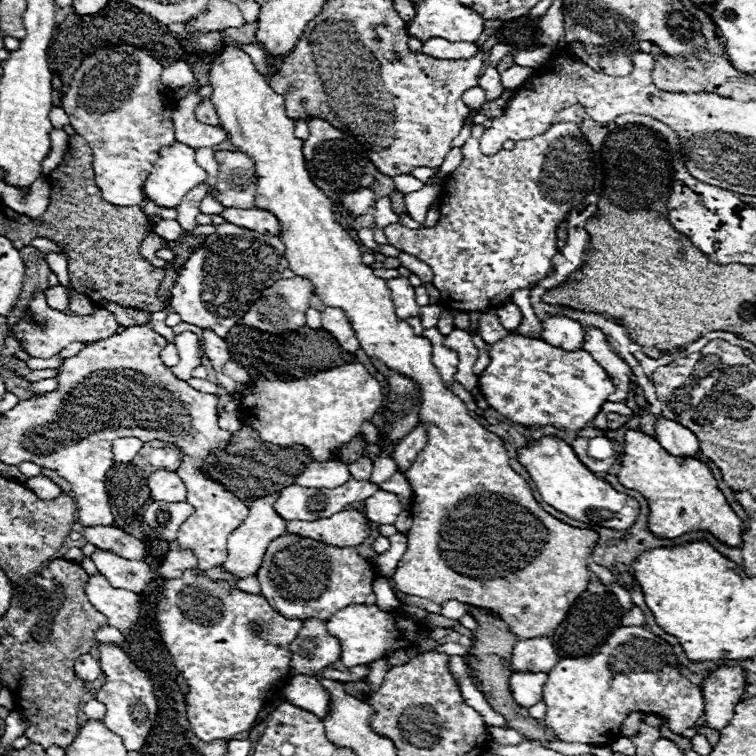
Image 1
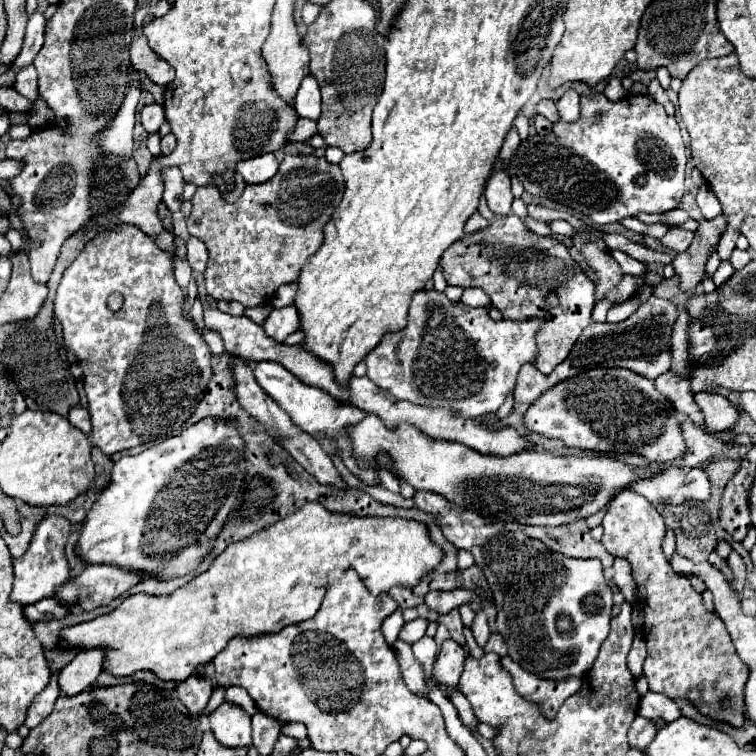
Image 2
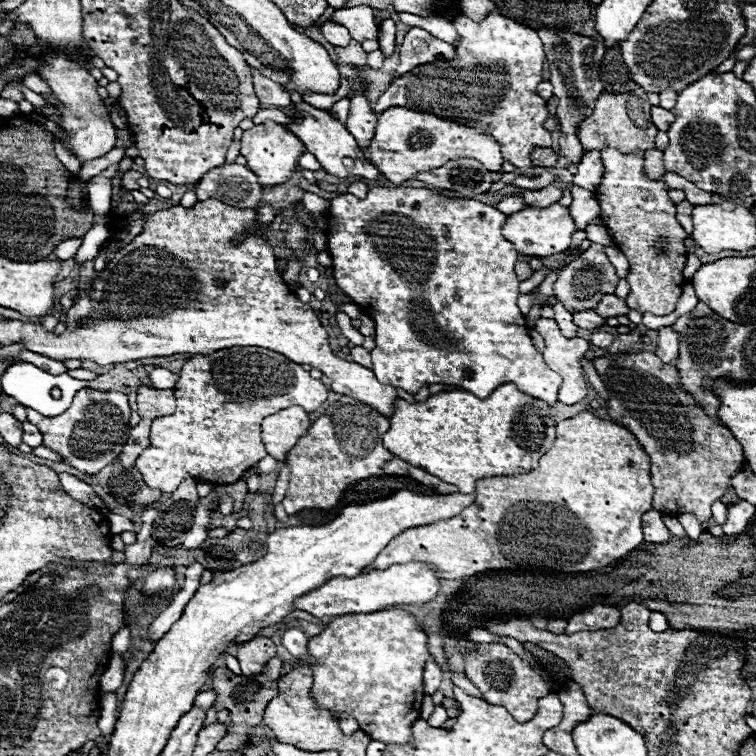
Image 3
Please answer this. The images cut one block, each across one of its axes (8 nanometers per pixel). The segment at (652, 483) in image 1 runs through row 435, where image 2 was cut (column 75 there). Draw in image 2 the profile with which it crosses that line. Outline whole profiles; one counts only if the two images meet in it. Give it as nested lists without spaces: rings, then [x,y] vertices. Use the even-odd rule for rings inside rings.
[[[310,502],[304,508],[300,508],[298,512],[286,516],[284,520],[278,520],[276,524],[272,524],[272,526],[268,526],[268,528],[264,528],[264,530],[260,530],[260,532],[256,532],[256,534],[252,534],[252,536],[248,536],[248,538],[244,538],[240,542],[234,542],[234,544],[226,546],[226,550],[212,560],[212,564],[210,564],[210,568],[206,572],[194,576],[188,584],[180,586],[174,594],[170,594],[170,596],[148,596],[148,594],[128,596],[116,610],[112,610],[108,614],[102,614],[102,616],[98,616],[98,618],[94,618],[90,622],[82,622],[82,624],[70,626],[70,628],[64,628],[60,640],[62,640],[62,646],[66,646],[66,648],[74,648],[74,646],[76,648],[78,646],[80,648],[92,648],[92,646],[94,648],[96,646],[106,648],[108,650],[108,658],[104,662],[104,668],[110,670],[114,676],[130,676],[130,674],[134,674],[138,670],[152,670],[162,680],[178,680],[180,682],[180,680],[186,680],[188,676],[196,674],[196,666],[198,664],[206,664],[208,660],[212,660],[226,646],[226,642],[230,638],[238,636],[238,634],[242,634],[242,636],[256,636],[256,634],[266,634],[266,632],[278,632],[284,626],[290,626],[290,624],[296,624],[296,622],[302,622],[302,620],[312,618],[318,612],[318,608],[320,608],[320,600],[324,598],[326,588],[332,582],[336,582],[342,576],[342,572],[346,572],[350,568],[354,568],[362,576],[362,580],[364,580],[366,588],[370,590],[370,594],[376,596],[376,594],[388,592],[394,586],[414,588],[422,580],[422,576],[430,574],[430,570],[434,570],[440,564],[440,560],[442,560],[440,546],[434,546],[426,524],[422,524],[418,520],[408,520],[408,518],[380,518],[380,516],[346,516],[346,512],[326,512],[326,508],[322,508],[322,504]]]

